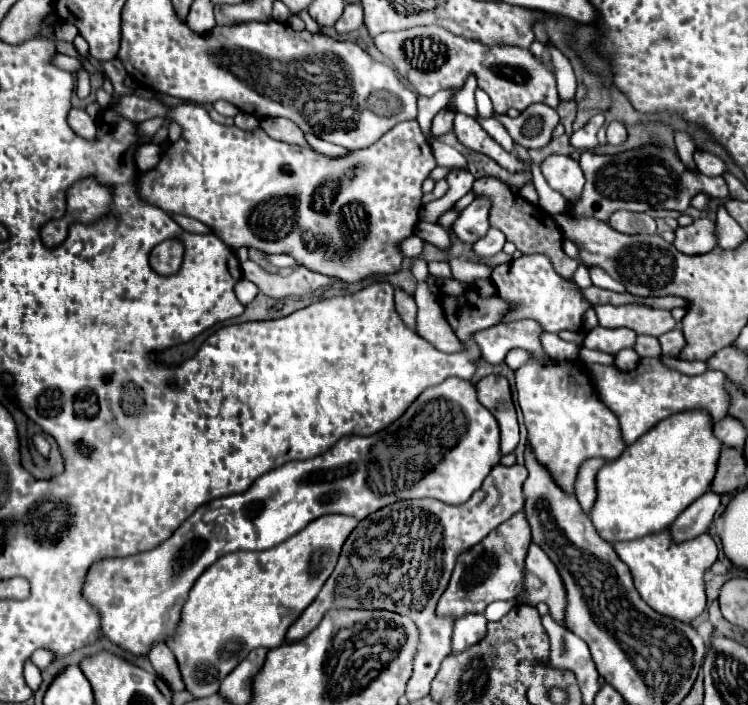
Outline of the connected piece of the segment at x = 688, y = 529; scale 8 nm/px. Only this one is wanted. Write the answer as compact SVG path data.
M706 492L704 496L700 496L694 504L688 506L688 510L684 510L674 520L674 524L670 526L672 538L676 542L684 542L688 538L698 536L700 532L706 532L716 510L720 508L720 502L722 502L722 498L716 492Z

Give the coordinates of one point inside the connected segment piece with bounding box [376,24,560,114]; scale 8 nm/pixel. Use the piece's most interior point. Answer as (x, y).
(430, 58)

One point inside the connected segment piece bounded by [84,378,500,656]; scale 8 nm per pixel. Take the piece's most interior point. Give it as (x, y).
(444, 446)

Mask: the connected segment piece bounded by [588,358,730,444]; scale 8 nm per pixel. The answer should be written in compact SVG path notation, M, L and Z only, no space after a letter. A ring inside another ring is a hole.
M640 358L634 370L618 370L618 368L600 366L600 364L592 364L588 366L588 370L602 402L618 416L626 444L632 444L634 440L638 440L644 432L654 428L660 420L676 412L684 412L688 408L708 410L714 422L718 422L720 416L728 414L730 392L726 388L724 372L718 372L718 370L708 370L700 376L688 376L668 368L666 364L660 362L660 358Z

